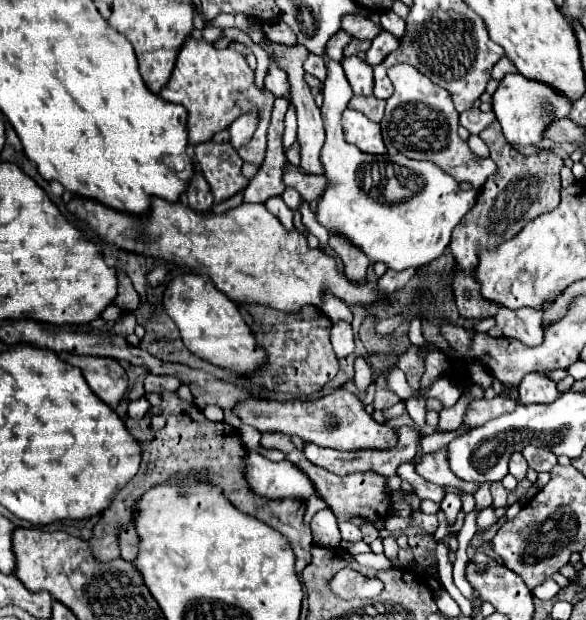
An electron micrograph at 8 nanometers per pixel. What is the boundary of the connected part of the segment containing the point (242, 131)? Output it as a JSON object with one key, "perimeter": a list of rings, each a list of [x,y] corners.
{"perimeter":[[[255,111],[253,113],[245,113],[235,123],[231,123],[229,133],[231,133],[231,143],[233,143],[235,149],[245,145],[253,137],[253,133],[257,129],[257,123],[259,123],[259,115]]]}

